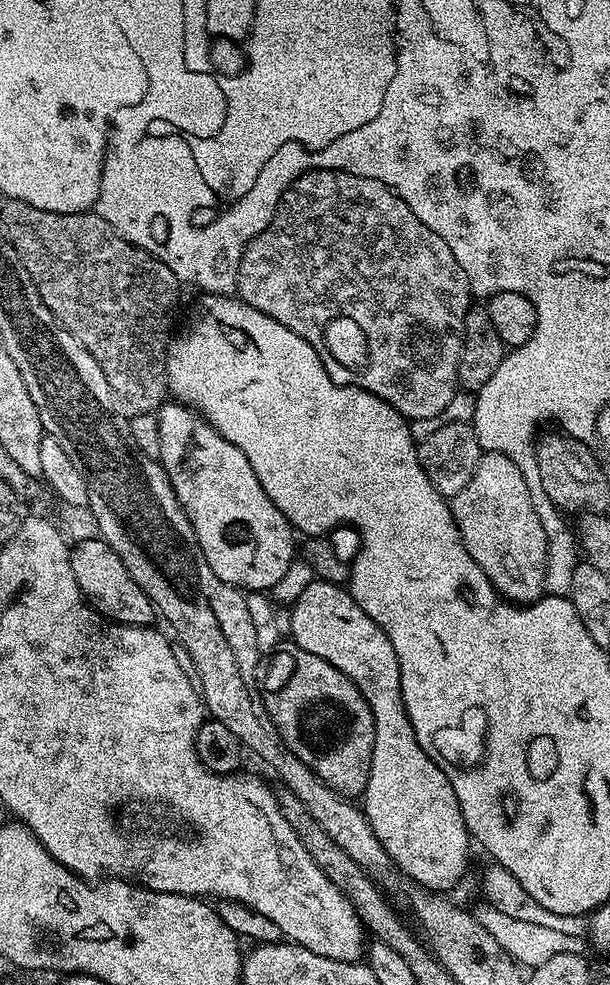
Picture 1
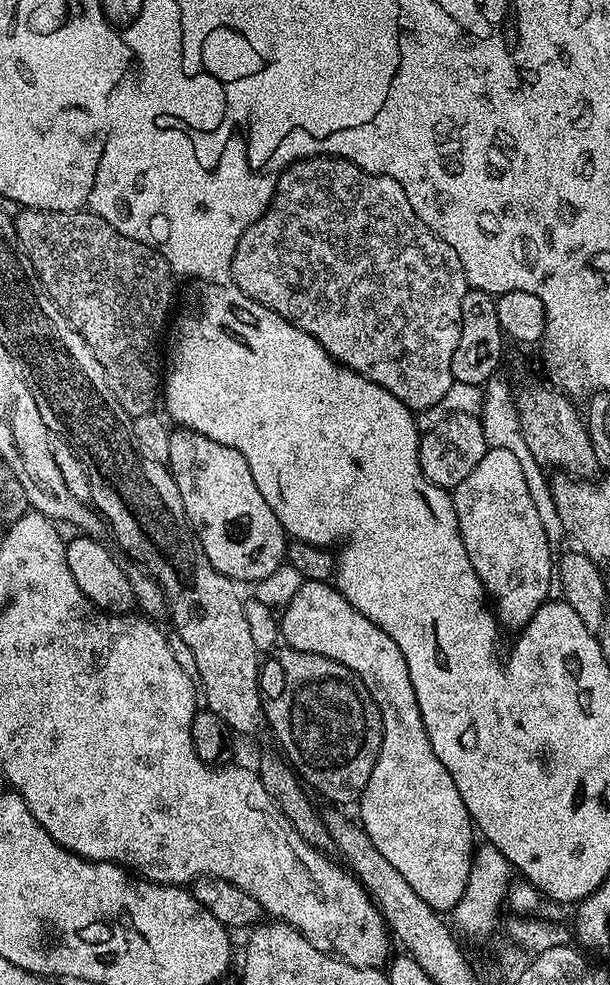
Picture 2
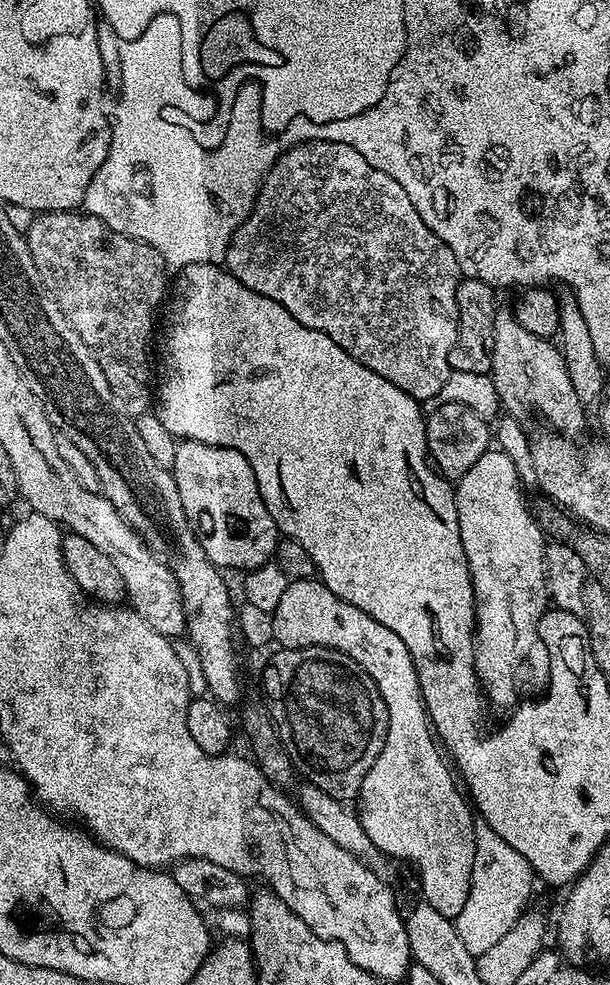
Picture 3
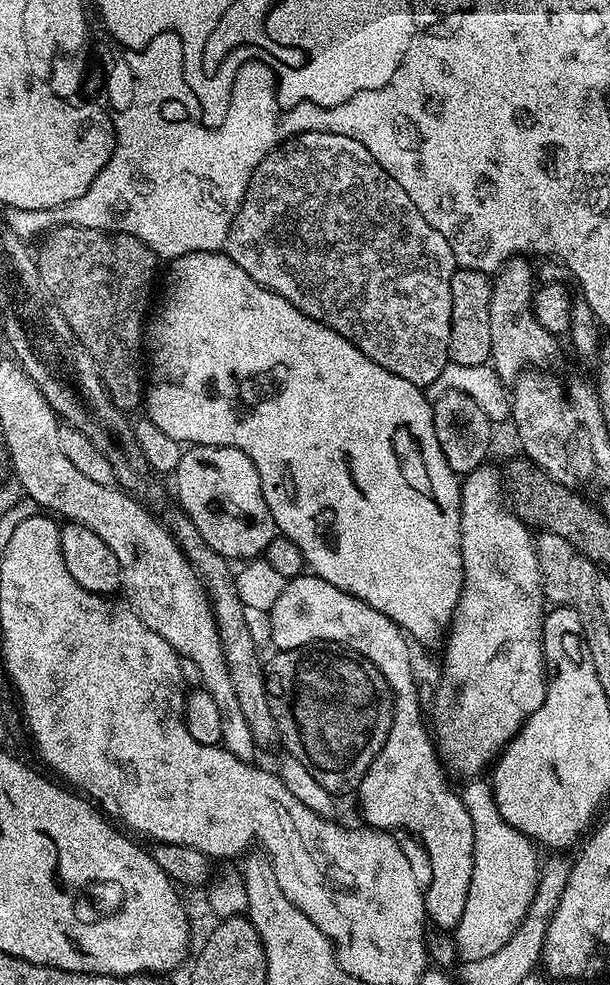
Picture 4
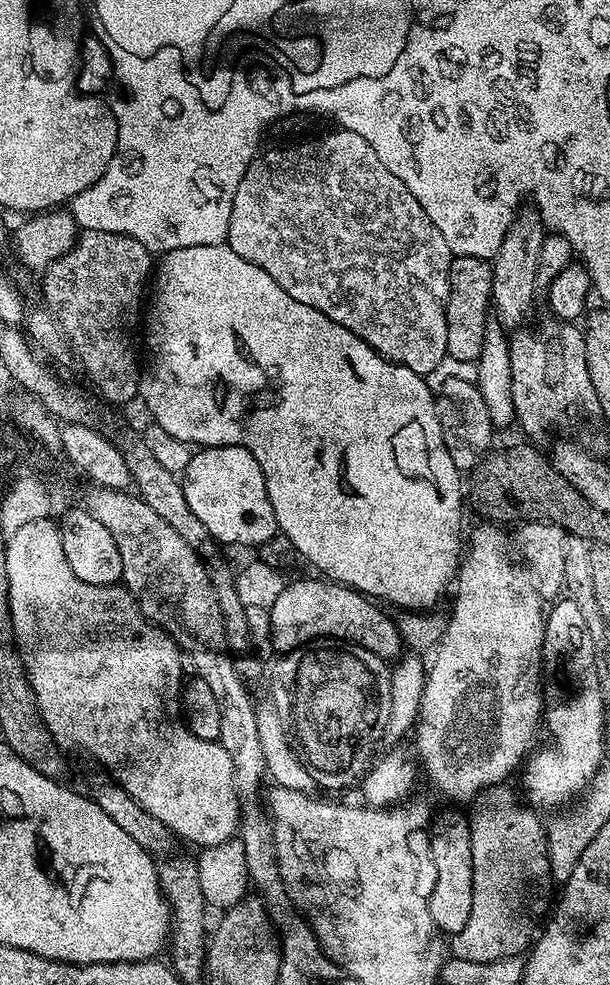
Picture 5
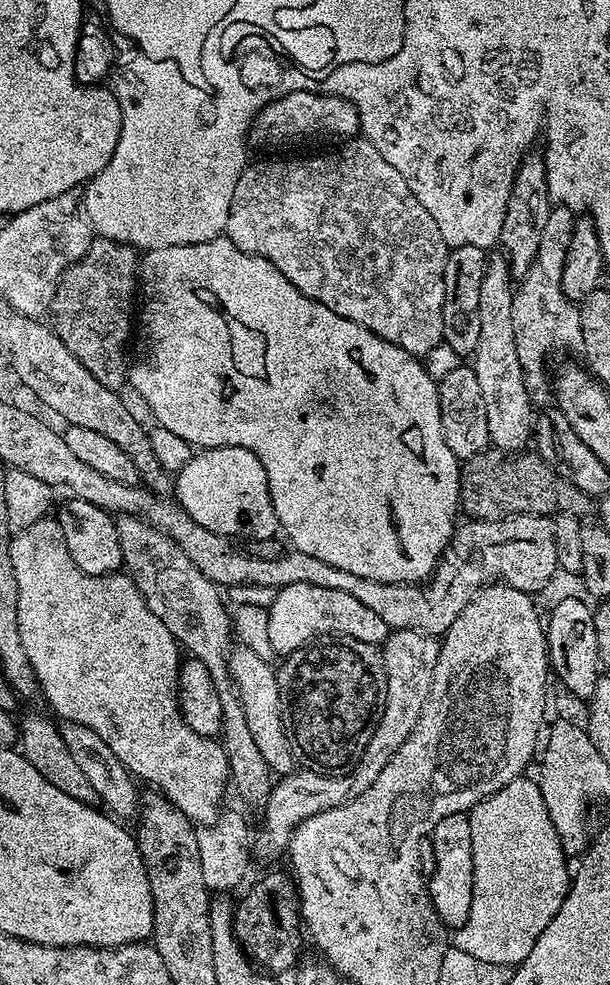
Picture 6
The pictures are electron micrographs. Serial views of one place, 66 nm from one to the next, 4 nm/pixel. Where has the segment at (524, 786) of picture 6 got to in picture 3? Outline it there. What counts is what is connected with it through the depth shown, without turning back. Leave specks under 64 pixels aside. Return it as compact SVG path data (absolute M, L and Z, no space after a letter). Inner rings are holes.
M477 821L470 892L462 913L454 918L458 936L472 956L481 956L510 932L529 905L527 902L532 892L530 884L535 880L535 873L526 858L504 842L488 823Z

